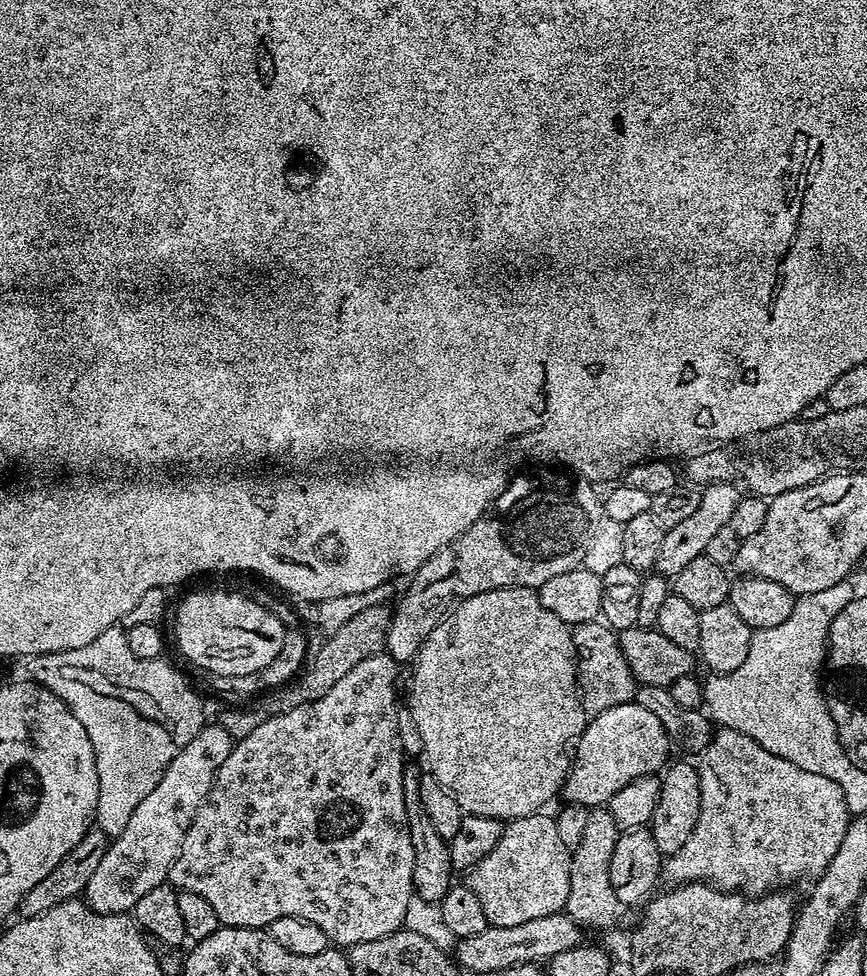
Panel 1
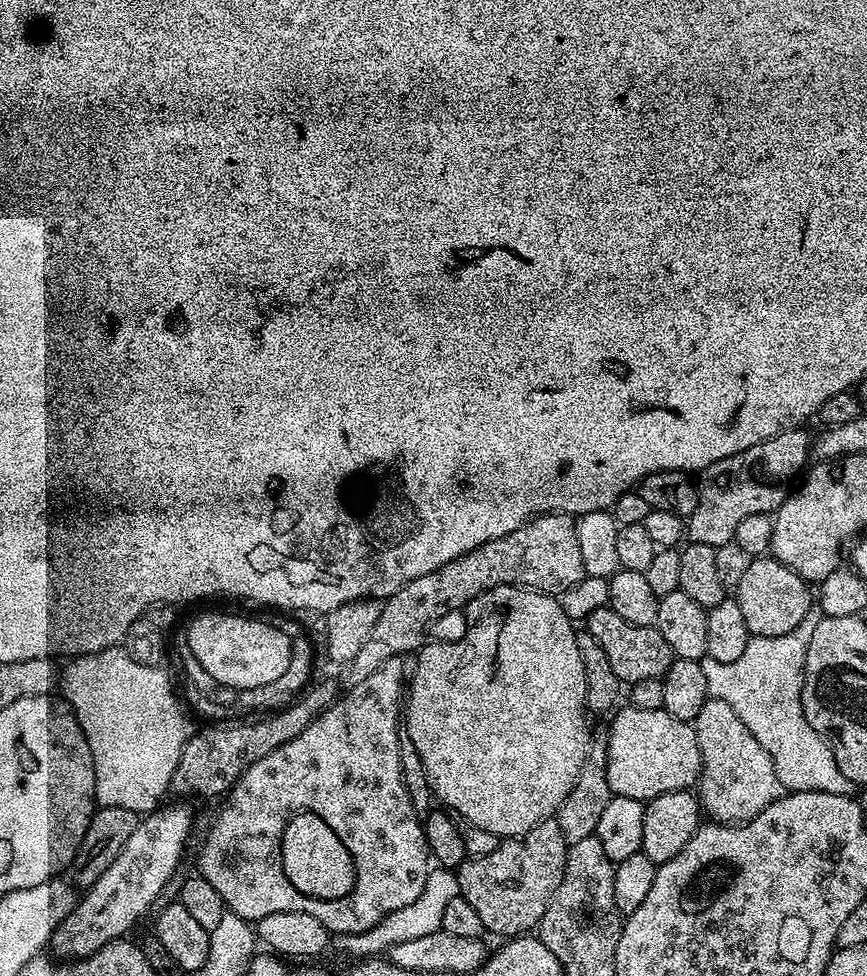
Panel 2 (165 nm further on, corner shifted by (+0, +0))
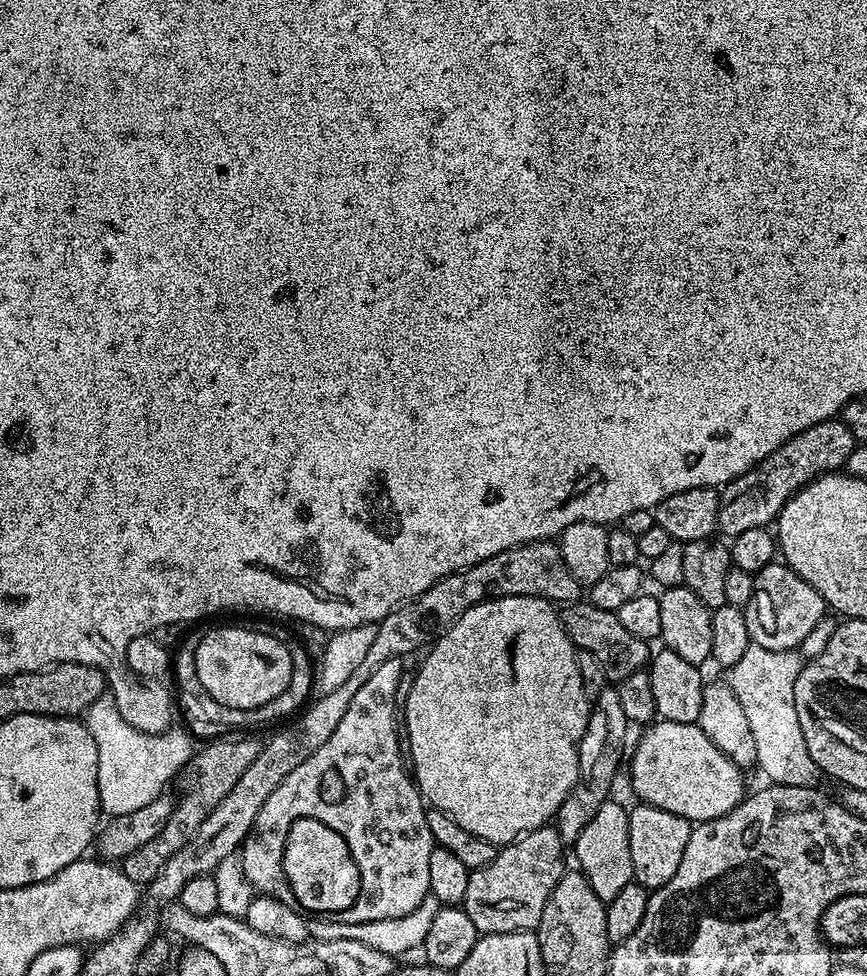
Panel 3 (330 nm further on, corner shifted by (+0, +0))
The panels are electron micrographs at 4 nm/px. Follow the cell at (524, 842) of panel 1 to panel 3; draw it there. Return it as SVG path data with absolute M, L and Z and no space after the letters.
M545 826L527 832L513 844L505 844L499 849L494 858L484 868L473 868L468 873L466 882L466 898L462 905L466 914L470 914L470 922L474 922L477 933L487 934L490 932L527 932L535 930L542 918L542 910L546 910L546 902L558 886L566 871L564 865L564 852L566 846L554 826Z

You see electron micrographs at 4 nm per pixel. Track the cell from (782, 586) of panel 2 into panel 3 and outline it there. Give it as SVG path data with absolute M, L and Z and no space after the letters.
M773 562L754 575L754 594L744 608L746 630L753 644L766 650L799 649L801 642L826 615L824 596L783 562Z

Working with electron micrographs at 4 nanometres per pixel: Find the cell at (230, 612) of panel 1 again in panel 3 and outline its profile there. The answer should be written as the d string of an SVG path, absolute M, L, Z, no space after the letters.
M209 627L198 642L196 668L205 691L222 706L250 712L278 698L290 683L292 655L289 645L256 628Z

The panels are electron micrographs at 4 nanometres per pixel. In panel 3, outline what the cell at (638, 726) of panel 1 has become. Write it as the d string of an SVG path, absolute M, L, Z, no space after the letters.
M657 719L655 722L647 725L643 729L640 741L636 744L636 749L631 749L630 760L632 756L632 788L636 791L636 800L653 804L655 808L670 810L670 814L678 814L690 822L699 822L702 820L713 820L716 817L722 817L730 810L737 808L744 800L746 789L744 789L745 773L737 766L734 761L700 728L699 723L679 724L669 720Z

